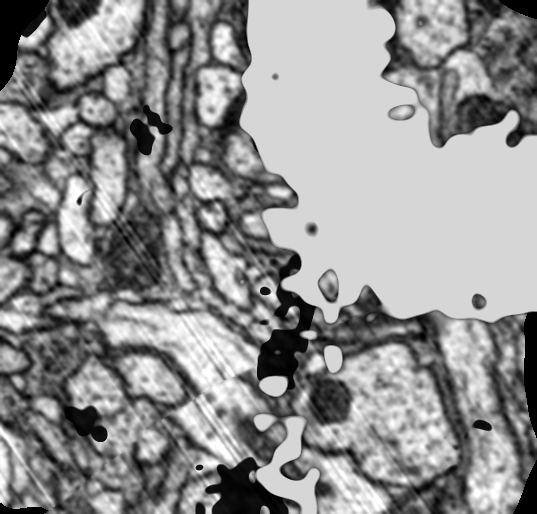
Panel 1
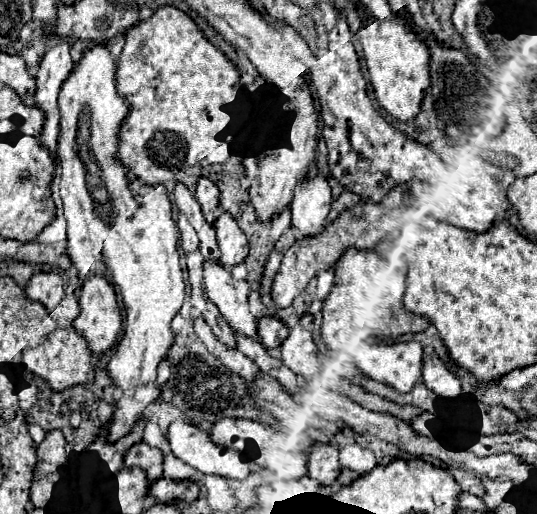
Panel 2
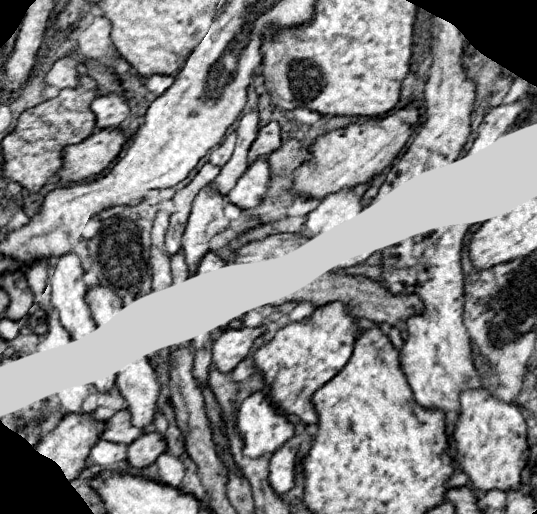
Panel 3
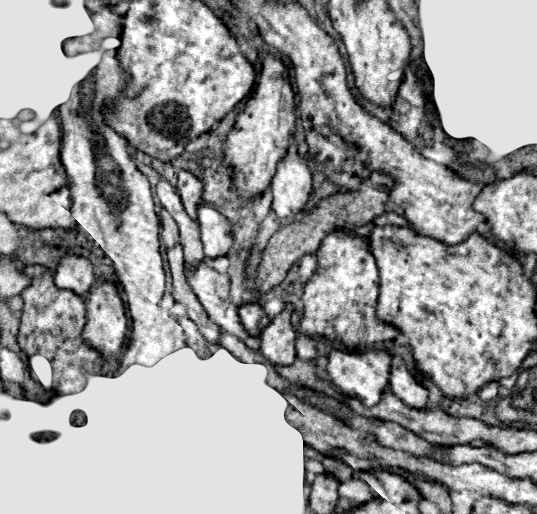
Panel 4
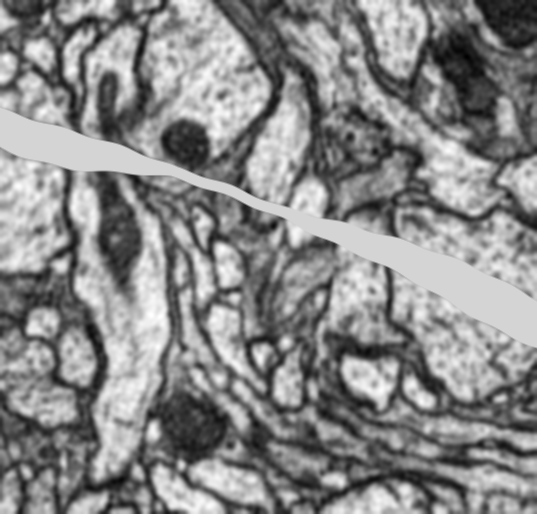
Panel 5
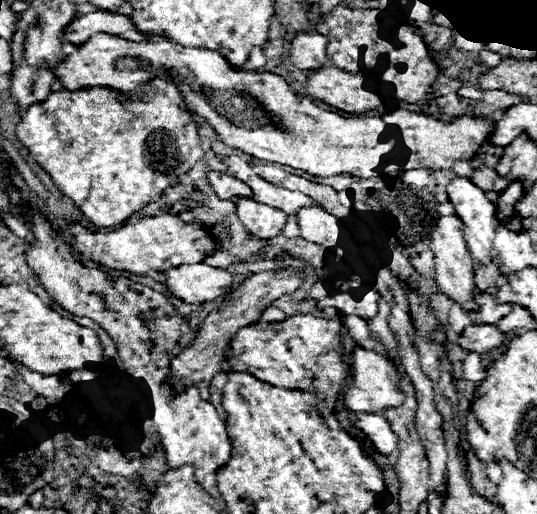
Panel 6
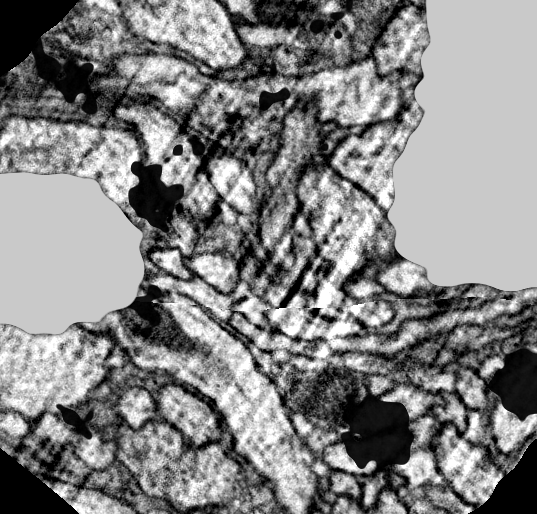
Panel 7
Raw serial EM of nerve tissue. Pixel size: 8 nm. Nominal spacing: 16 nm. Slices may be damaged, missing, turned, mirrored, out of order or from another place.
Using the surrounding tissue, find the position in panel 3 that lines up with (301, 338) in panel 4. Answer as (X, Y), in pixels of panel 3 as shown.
(249, 360)

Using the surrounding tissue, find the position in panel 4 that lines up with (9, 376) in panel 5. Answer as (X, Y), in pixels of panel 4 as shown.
(37, 334)

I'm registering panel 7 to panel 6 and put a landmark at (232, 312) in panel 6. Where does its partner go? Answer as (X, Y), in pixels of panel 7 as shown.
(278, 195)

